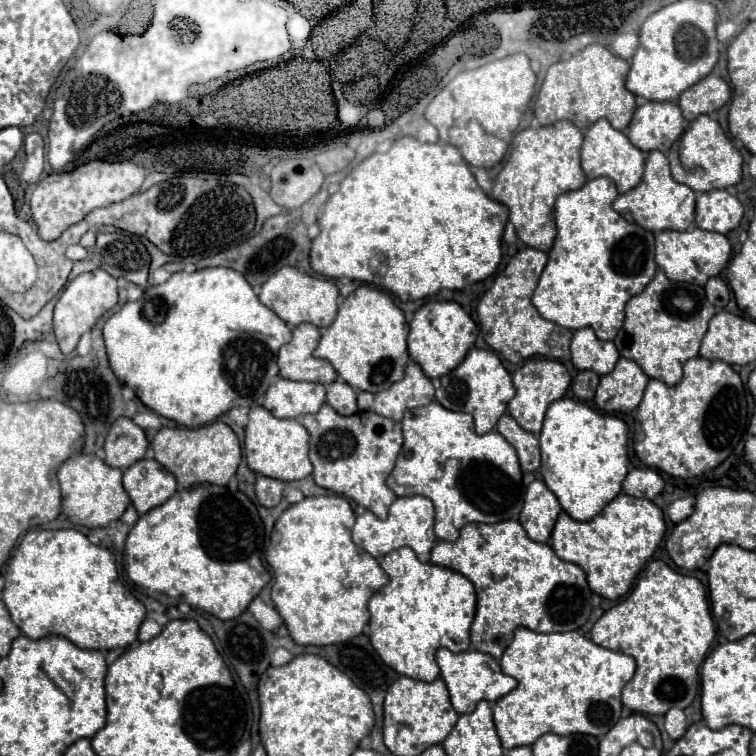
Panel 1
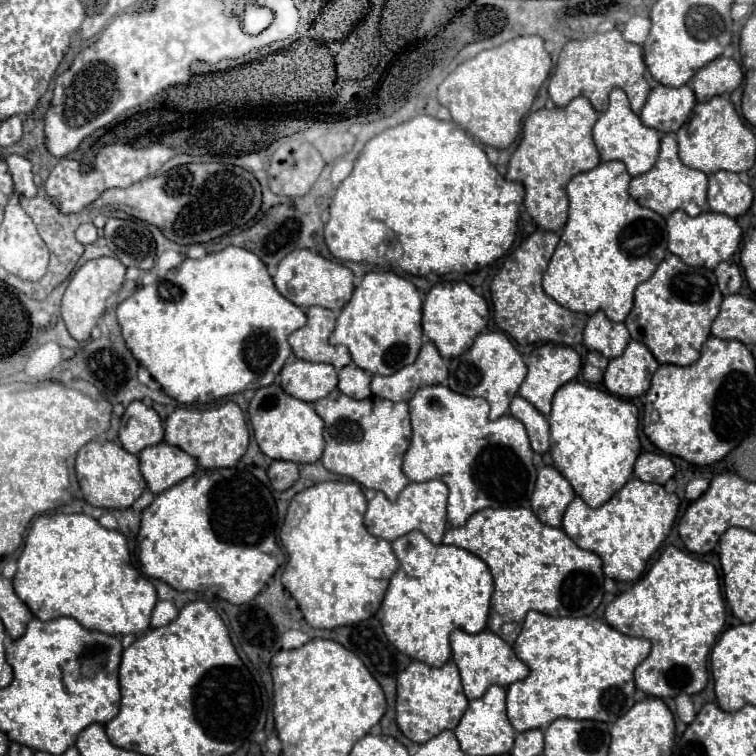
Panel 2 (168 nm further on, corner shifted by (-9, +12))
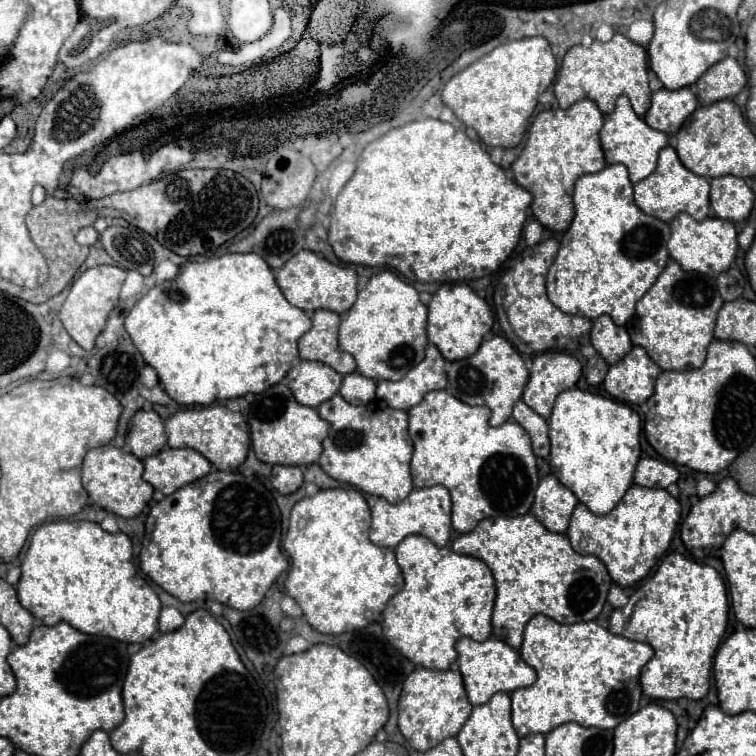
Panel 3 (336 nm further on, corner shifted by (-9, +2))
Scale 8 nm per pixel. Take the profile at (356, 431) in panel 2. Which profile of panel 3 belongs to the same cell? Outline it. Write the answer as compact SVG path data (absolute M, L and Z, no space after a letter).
M335 394L319 406L319 416L331 424L329 438L323 440L323 452L319 456L319 466L331 478L351 484L361 492L381 496L391 504L401 502L413 490L413 442L407 428L407 412L393 410L381 400L353 406Z

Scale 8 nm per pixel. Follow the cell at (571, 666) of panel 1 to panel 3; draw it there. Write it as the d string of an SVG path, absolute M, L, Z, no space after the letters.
M537 614L525 628L525 638L521 646L521 658L537 670L537 680L527 688L517 688L511 692L513 700L513 726L519 736L527 734L547 734L565 722L577 722L581 726L595 728L615 728L629 714L639 710L641 702L641 668L653 658L653 648L645 642L635 642L617 634L595 622L559 624L553 618Z

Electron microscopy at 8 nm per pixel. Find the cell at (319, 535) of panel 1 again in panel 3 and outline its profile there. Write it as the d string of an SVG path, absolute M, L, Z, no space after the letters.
M329 488L329 490L319 490L315 496L307 496L307 498L299 500L299 502L293 506L289 532L287 532L287 536L285 536L282 544L283 553L290 564L287 572L287 580L285 580L285 590L287 590L287 594L289 594L291 598L295 598L295 602L301 606L303 616L307 618L307 622L309 622L315 630L319 630L319 632L323 632L323 634L341 634L341 632L361 630L361 628L365 628L369 622L379 620L379 616L381 616L381 612L385 610L389 598L395 596L395 594L401 590L401 586L403 586L403 574L401 574L401 568L399 568L399 564L397 564L397 560L395 560L393 548L381 548L381 546L373 544L373 542L369 540L369 526L371 526L371 510L369 510L369 506L367 506L363 494L361 494L359 490L355 490L355 488Z

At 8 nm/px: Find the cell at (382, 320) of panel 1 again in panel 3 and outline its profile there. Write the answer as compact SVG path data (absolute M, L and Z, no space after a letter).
M391 270L375 274L359 292L357 302L343 314L339 348L355 358L363 376L401 380L421 362L427 348L427 306L419 300L419 292Z

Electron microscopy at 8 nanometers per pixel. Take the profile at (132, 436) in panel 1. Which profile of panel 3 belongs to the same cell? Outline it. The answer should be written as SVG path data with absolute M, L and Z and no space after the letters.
M139 410L131 418L127 444L129 444L131 452L141 460L163 450L165 444L167 444L167 436L165 436L161 416L153 410L149 410L149 412Z

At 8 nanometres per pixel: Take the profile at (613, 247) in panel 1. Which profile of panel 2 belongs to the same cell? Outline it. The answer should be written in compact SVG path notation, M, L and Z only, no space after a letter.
M613 160L613 162L601 162L597 168L577 174L567 184L567 196L569 196L569 220L563 228L561 240L553 252L553 258L549 262L549 268L543 276L543 290L563 308L571 312L583 312L593 314L597 310L603 310L609 320L623 322L633 306L633 292L639 282L649 280L653 276L657 264L667 254L667 228L665 218L657 212L639 206L629 196L629 180L631 176L625 170L625 164Z

